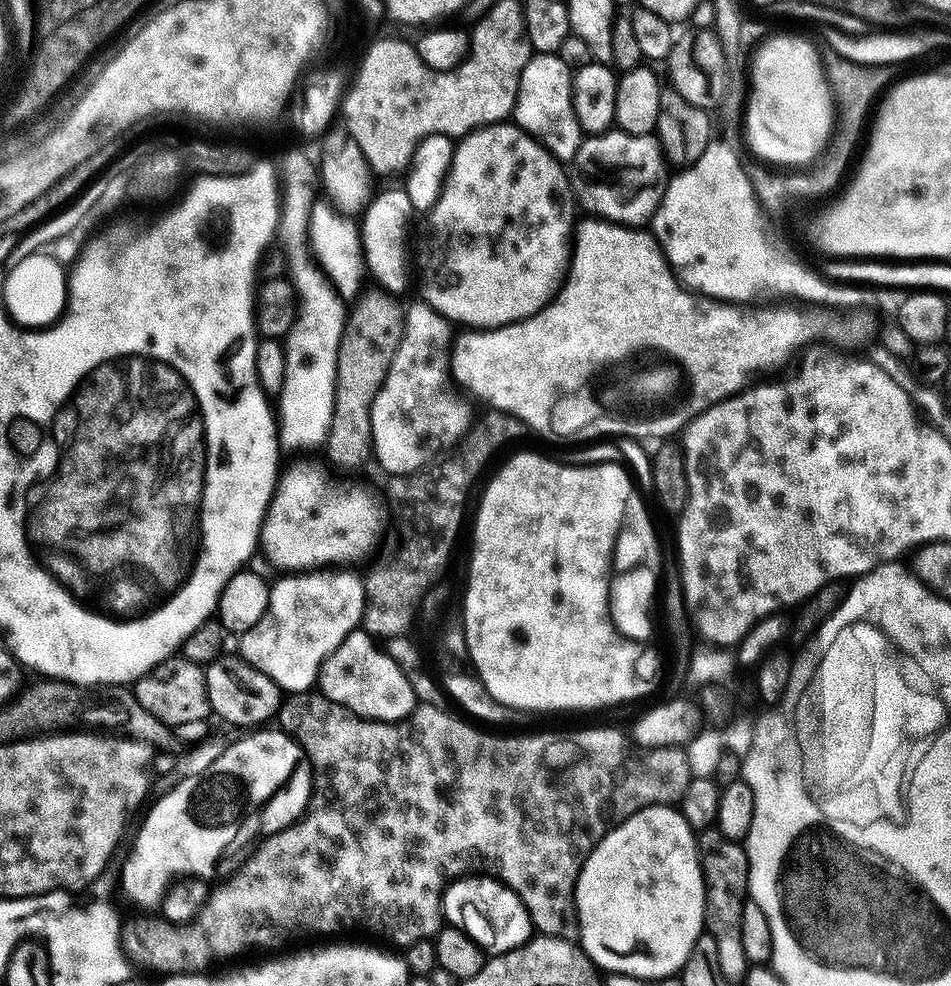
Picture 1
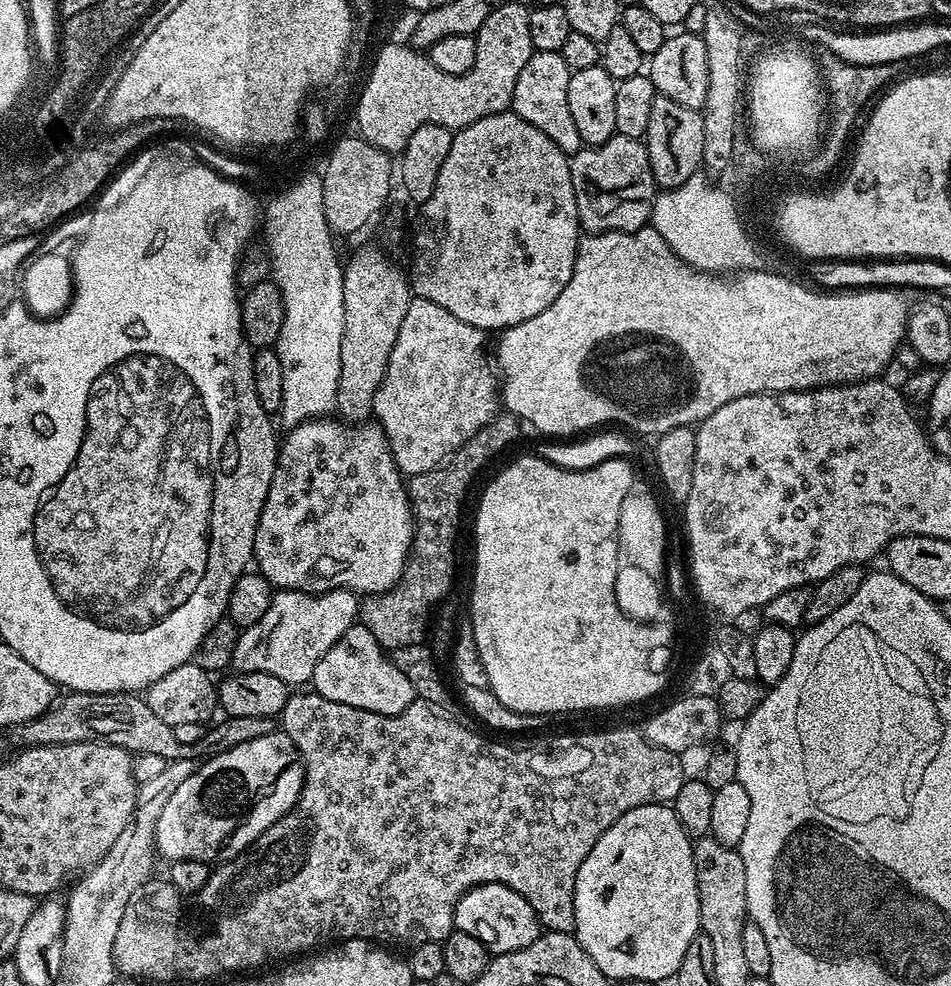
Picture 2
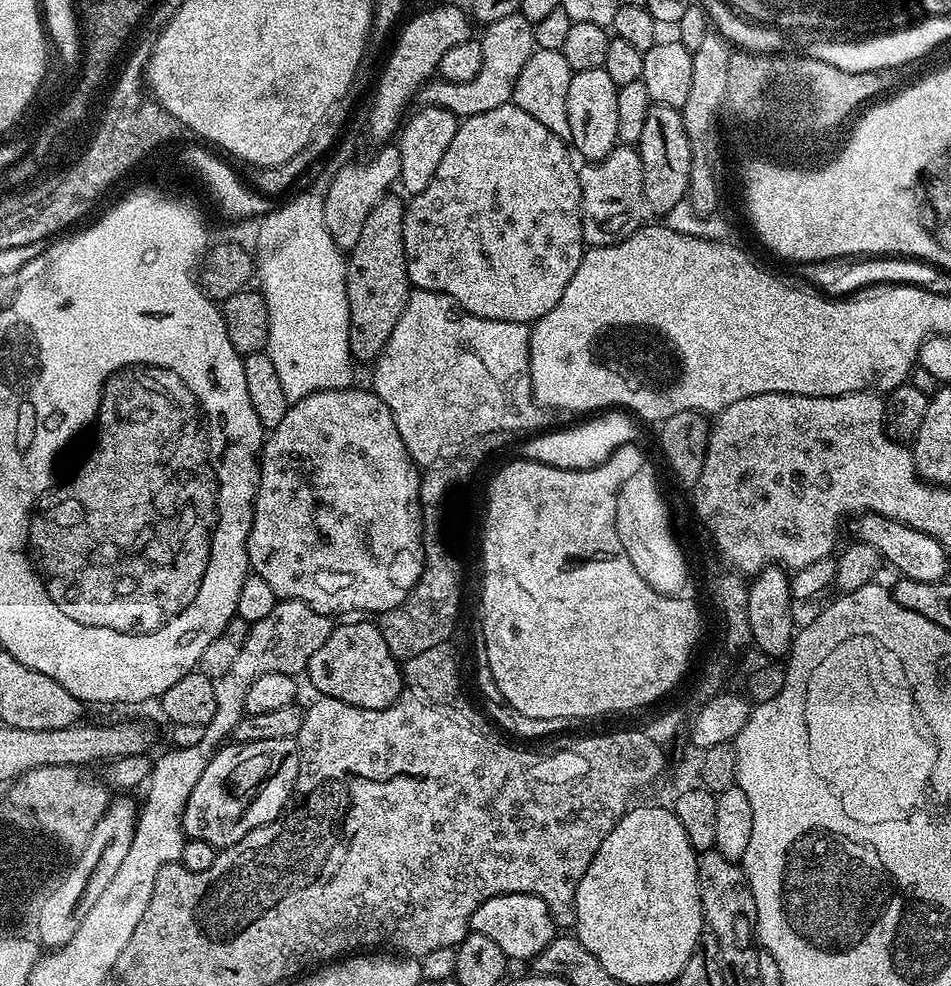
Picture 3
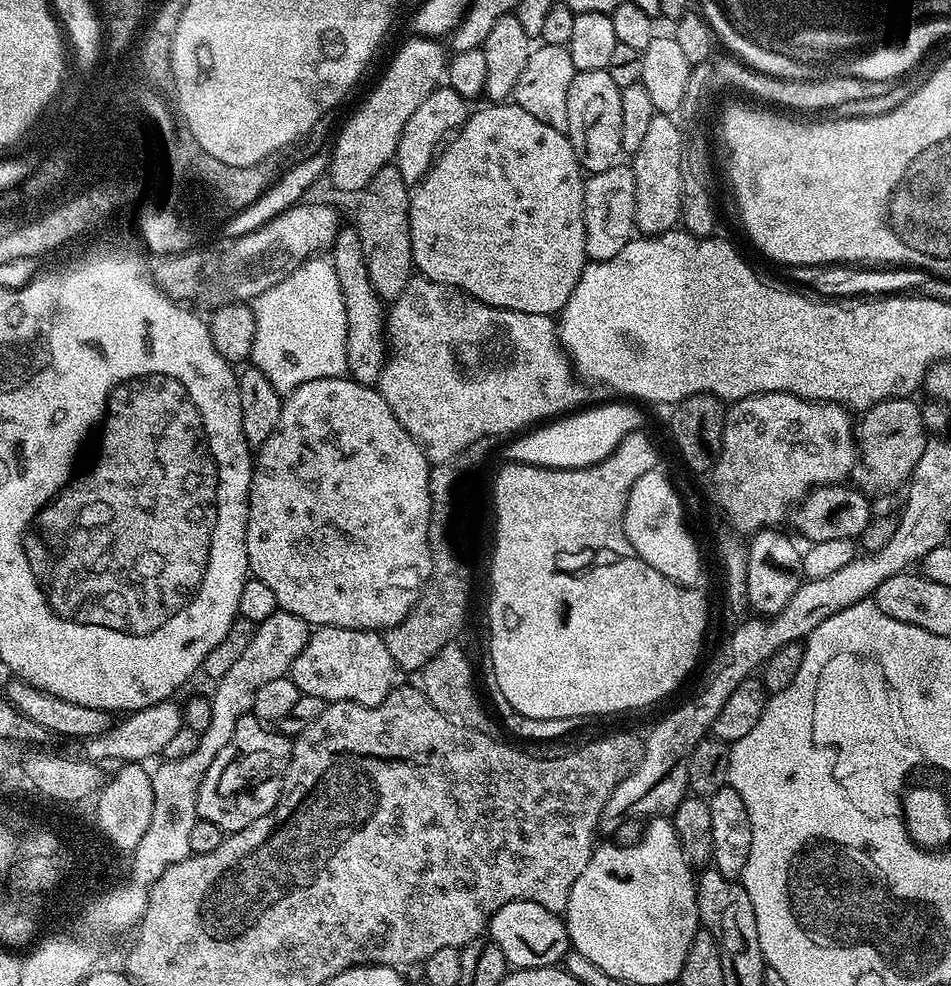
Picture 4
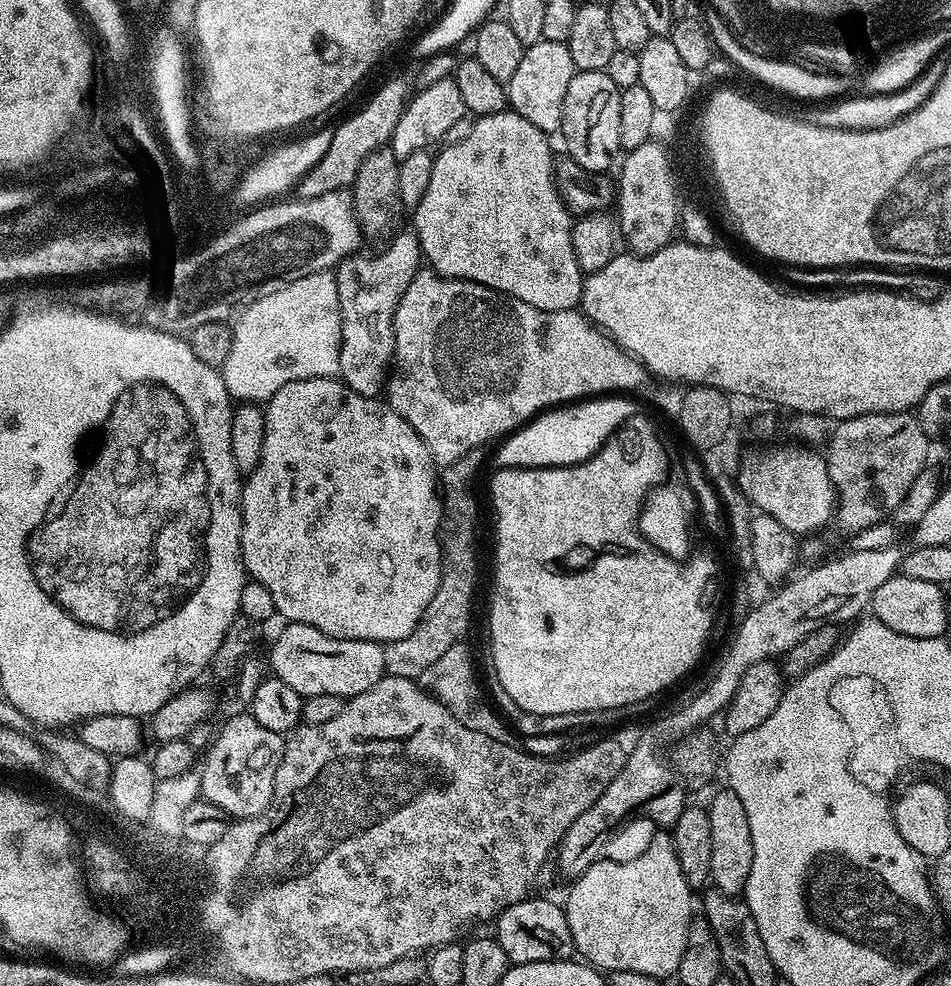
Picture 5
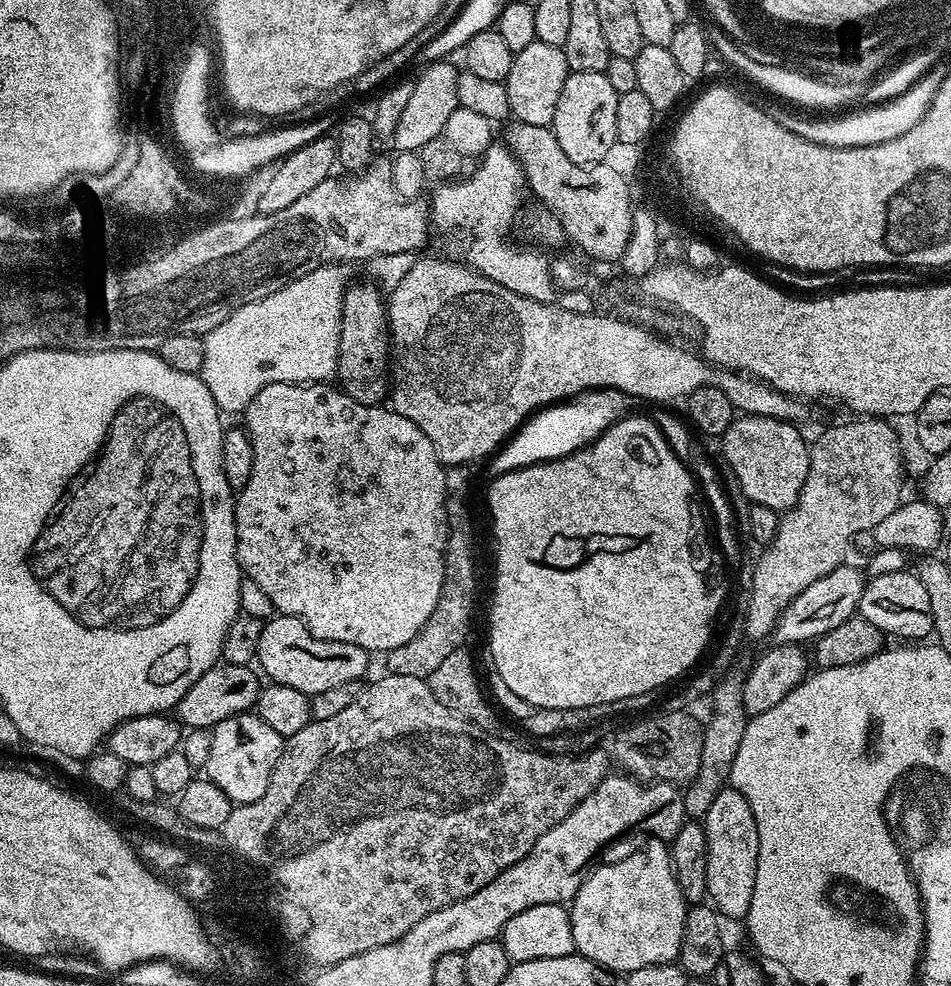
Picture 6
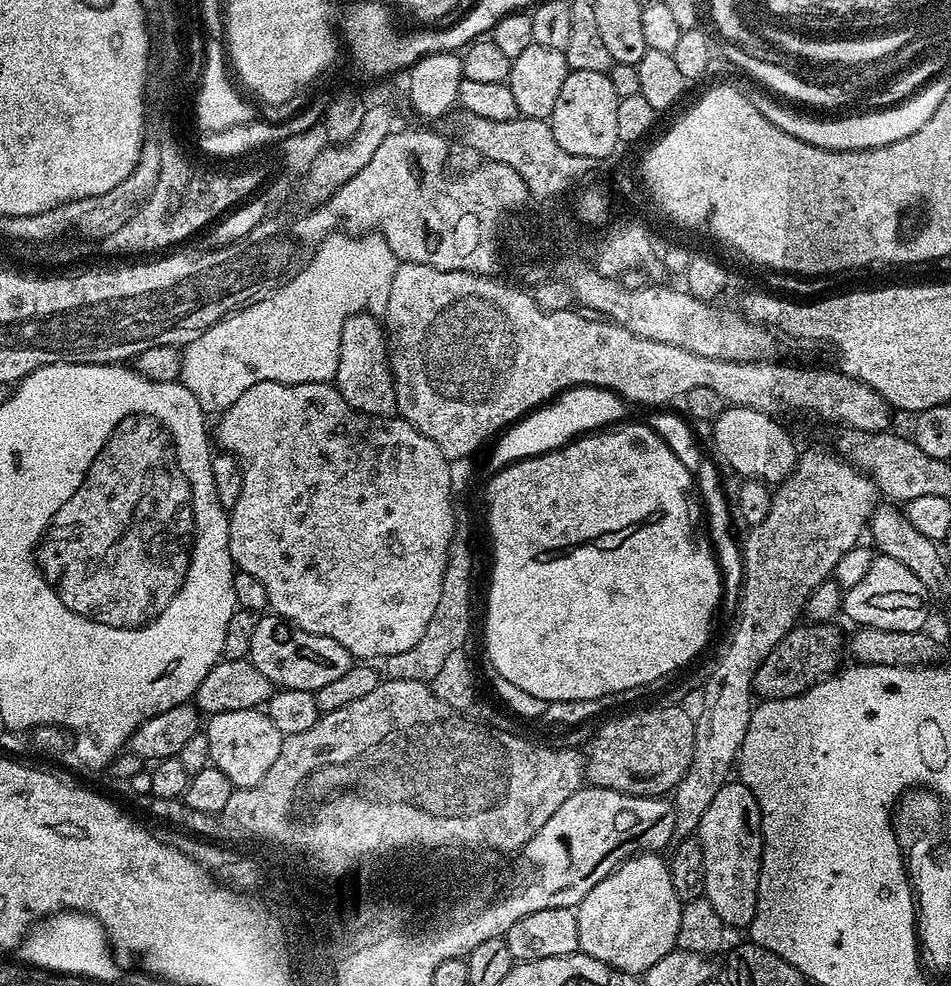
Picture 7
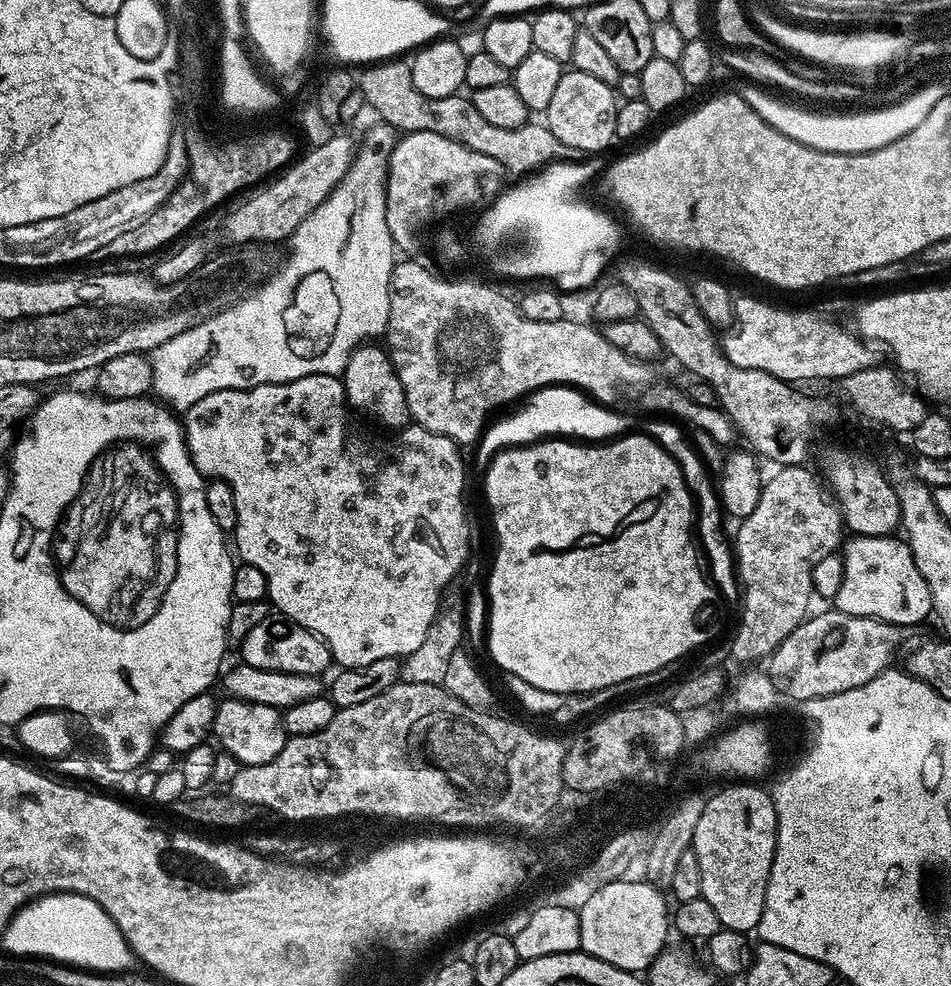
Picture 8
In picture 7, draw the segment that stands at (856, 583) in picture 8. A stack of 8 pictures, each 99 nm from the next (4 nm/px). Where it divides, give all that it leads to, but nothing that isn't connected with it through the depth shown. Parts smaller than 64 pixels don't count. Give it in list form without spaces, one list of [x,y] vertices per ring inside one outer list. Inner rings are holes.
[[[880,554],[877,560],[864,572],[864,577],[845,591],[842,596],[842,612],[853,620],[853,625],[881,628],[882,630],[906,630],[918,632],[928,620],[928,599],[926,585],[902,562]]]

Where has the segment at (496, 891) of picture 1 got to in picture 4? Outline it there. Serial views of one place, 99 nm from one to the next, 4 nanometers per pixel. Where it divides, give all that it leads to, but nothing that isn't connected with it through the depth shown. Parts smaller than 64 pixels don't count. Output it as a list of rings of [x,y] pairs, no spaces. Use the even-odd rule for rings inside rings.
[[[519,900],[506,902],[489,920],[487,935],[502,950],[513,969],[550,968],[559,965],[570,951],[568,927],[557,913],[546,910],[538,902]]]

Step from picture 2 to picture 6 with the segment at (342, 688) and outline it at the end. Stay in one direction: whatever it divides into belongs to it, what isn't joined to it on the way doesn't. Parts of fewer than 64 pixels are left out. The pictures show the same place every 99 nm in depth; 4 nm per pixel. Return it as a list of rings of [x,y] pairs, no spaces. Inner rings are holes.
[[[276,614],[265,623],[262,638],[258,638],[256,660],[260,664],[259,671],[265,677],[268,675],[271,683],[294,686],[294,690],[311,694],[330,690],[330,686],[342,686],[342,682],[363,681],[370,654],[365,648],[353,644],[318,638],[310,634],[308,627],[298,618]]]

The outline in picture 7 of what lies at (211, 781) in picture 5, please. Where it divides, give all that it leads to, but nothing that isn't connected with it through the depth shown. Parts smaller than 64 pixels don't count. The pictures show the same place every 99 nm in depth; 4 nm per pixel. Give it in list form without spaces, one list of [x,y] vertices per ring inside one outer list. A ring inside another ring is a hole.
[[[259,708],[250,710],[226,710],[209,715],[206,720],[206,731],[210,738],[210,754],[212,764],[236,788],[253,788],[274,766],[274,758],[278,758],[278,750],[284,737],[280,735],[278,726],[270,722],[267,711]]]

